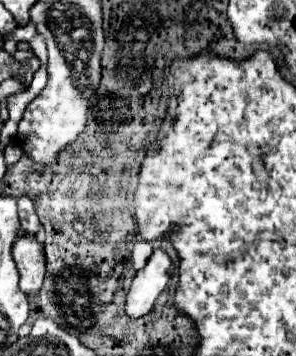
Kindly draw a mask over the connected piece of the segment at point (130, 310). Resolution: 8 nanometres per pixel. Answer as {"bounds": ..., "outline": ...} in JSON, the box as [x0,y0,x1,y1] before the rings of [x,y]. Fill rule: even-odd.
{"bounds":[124,250,172,320],"outline":[[[154,250],[148,264],[140,272],[136,272],[124,302],[124,312],[130,320],[138,320],[152,310],[154,300],[170,280],[170,266],[172,262],[168,262],[168,254],[164,250]]]}

